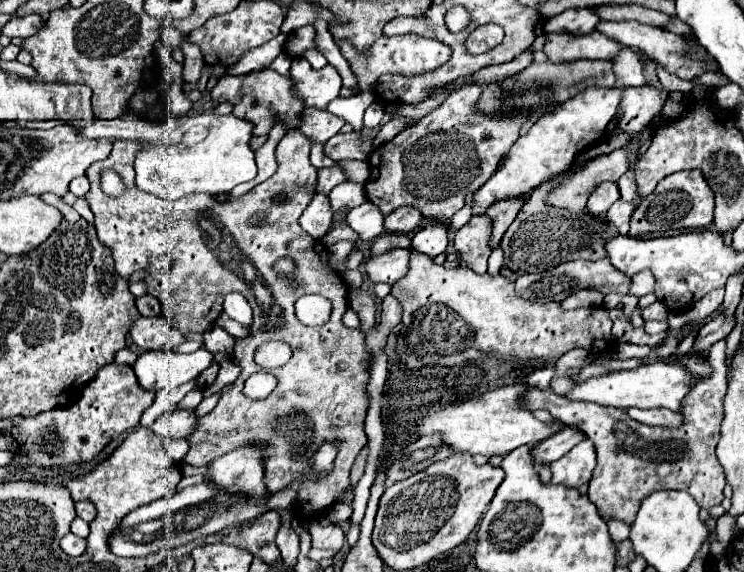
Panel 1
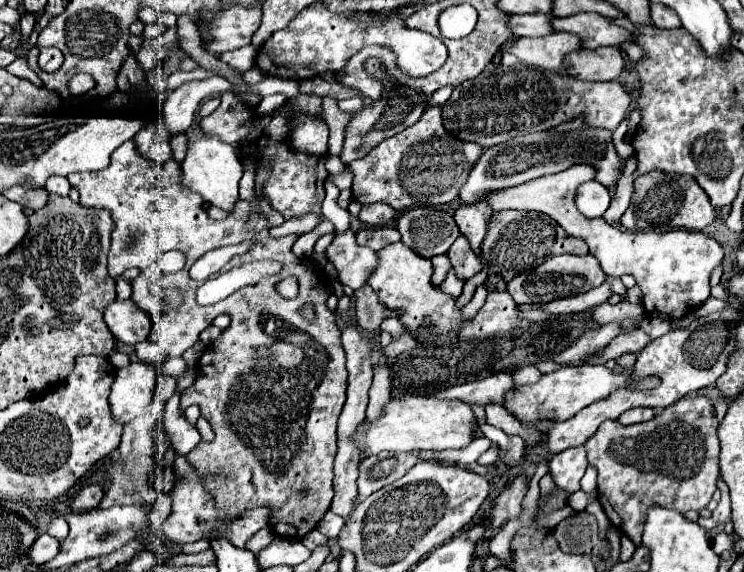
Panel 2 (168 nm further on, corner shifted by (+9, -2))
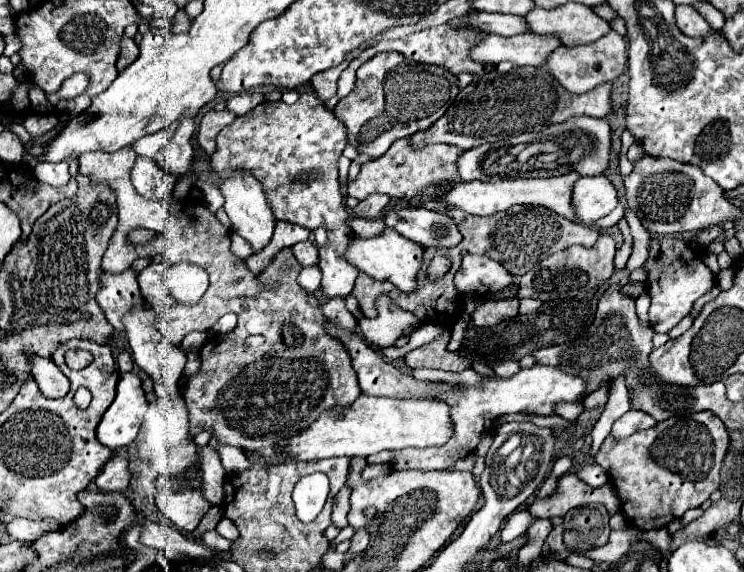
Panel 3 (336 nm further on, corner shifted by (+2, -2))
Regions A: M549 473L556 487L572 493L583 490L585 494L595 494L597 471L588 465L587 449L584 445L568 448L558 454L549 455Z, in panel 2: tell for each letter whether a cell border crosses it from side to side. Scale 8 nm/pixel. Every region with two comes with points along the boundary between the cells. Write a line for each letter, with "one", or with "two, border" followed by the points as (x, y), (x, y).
A: two, border (588, 465), (580, 479), (580, 488)

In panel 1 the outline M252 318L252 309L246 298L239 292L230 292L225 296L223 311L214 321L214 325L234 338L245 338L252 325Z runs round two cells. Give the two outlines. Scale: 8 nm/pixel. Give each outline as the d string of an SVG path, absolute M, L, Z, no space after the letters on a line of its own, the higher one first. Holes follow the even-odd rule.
M239 292L228 293L223 302L223 311L229 318L250 329L253 313L250 304L242 294L239 294Z
M222 311L217 320L214 321L214 325L221 327L222 330L225 330L225 332L228 332L228 334L234 338L245 338L248 334L248 329L245 326L229 318L224 311Z

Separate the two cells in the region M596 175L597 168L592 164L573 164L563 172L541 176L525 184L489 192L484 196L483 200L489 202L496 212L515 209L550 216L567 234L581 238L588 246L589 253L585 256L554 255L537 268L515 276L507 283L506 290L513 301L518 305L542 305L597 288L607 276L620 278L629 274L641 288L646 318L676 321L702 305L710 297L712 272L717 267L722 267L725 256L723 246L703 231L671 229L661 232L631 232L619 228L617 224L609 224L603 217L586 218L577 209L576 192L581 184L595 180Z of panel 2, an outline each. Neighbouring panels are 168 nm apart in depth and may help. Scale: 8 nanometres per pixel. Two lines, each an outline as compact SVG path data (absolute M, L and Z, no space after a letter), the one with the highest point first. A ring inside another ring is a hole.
M573 164L563 172L541 176L498 192L489 192L483 200L489 202L496 212L515 209L545 214L556 220L567 234L581 238L586 242L589 253L597 257L606 276L633 276L643 294L646 318L676 321L702 305L710 297L712 272L722 267L725 256L723 246L703 231L671 229L631 232L619 228L617 224L609 224L603 217L586 218L577 209L576 192L581 184L595 180L596 175L597 168L592 164Z
M587 253L585 256L576 256L574 254L554 255L548 258L540 266L530 271L518 274L509 283L507 290L513 301L518 305L523 304L546 304L552 300L573 297L588 289L597 288L606 280L607 276L601 268L596 256Z

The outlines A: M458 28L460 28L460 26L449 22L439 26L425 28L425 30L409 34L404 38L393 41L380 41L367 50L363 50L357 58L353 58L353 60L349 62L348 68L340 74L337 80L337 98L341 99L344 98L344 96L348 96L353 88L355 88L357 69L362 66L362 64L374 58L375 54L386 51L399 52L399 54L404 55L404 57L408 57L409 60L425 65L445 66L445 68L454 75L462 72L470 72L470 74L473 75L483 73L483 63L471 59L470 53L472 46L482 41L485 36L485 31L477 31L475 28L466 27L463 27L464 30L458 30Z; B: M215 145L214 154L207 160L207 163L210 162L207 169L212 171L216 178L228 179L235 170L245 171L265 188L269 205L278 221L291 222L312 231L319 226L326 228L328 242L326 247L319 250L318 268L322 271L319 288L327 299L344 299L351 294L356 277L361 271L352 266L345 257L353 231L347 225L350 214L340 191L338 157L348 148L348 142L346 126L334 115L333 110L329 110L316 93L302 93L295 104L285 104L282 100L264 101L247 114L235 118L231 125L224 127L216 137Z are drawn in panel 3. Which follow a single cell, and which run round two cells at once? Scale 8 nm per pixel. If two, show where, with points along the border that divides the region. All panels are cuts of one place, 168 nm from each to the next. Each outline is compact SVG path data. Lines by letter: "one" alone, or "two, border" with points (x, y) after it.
A: one
B: one

